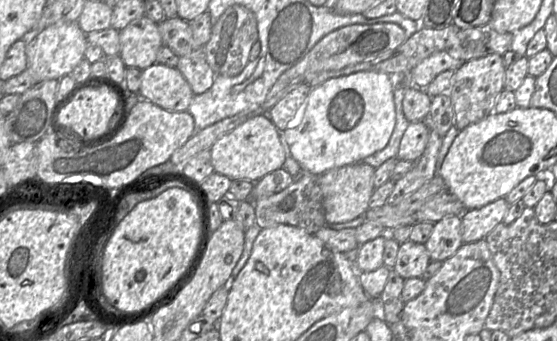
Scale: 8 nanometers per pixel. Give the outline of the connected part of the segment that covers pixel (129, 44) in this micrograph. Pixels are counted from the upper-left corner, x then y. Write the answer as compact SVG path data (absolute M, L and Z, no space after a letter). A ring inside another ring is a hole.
M146 16L119 31L119 42L119 56L126 68L141 71L156 64L157 53L163 46L158 23Z

